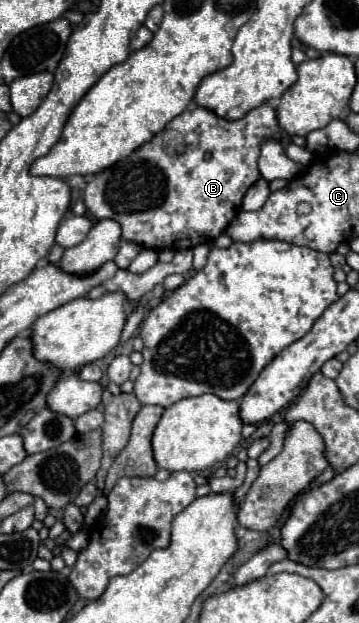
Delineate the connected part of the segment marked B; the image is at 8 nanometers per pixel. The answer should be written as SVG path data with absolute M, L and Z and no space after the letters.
M269 105L251 109L239 121L219 119L215 113L201 107L189 107L179 117L167 123L151 141L135 149L129 159L117 161L113 167L95 173L83 191L83 201L87 211L95 219L113 219L121 225L121 239L133 241L143 249L153 251L181 251L193 249L201 243L217 239L231 219L241 209L241 199L245 191L261 177L257 169L259 145L263 139L279 139L279 125L275 111Z

